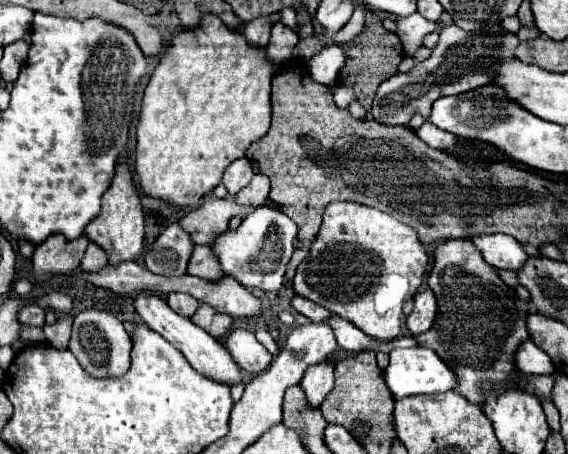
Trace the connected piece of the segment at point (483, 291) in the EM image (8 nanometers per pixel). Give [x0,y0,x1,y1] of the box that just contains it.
[416,239,530,405]

